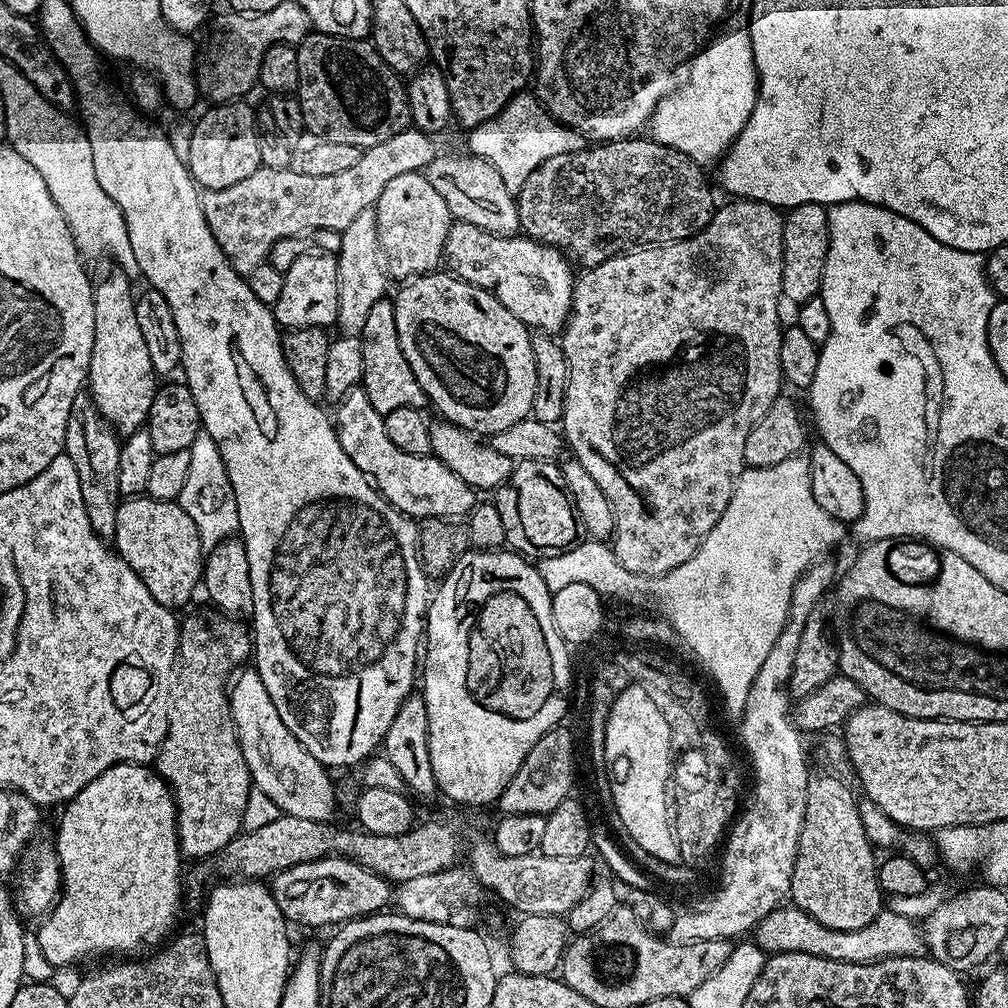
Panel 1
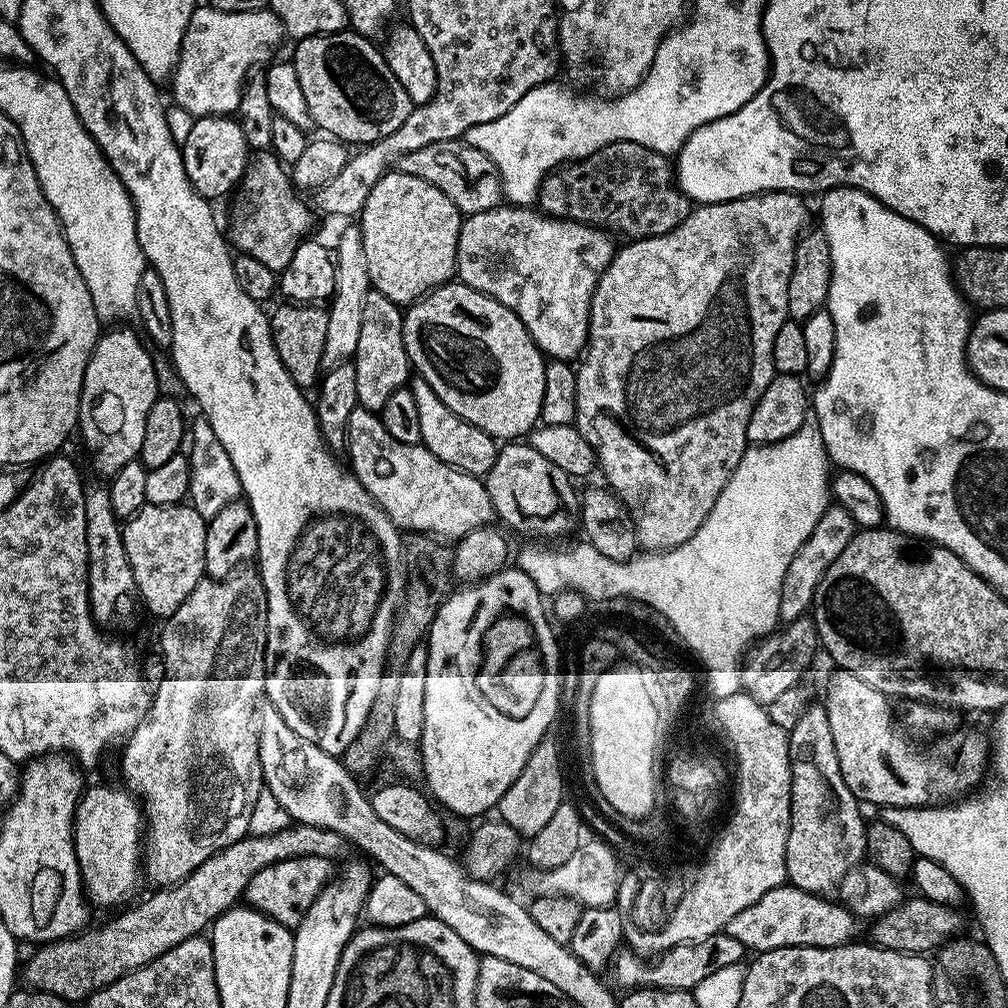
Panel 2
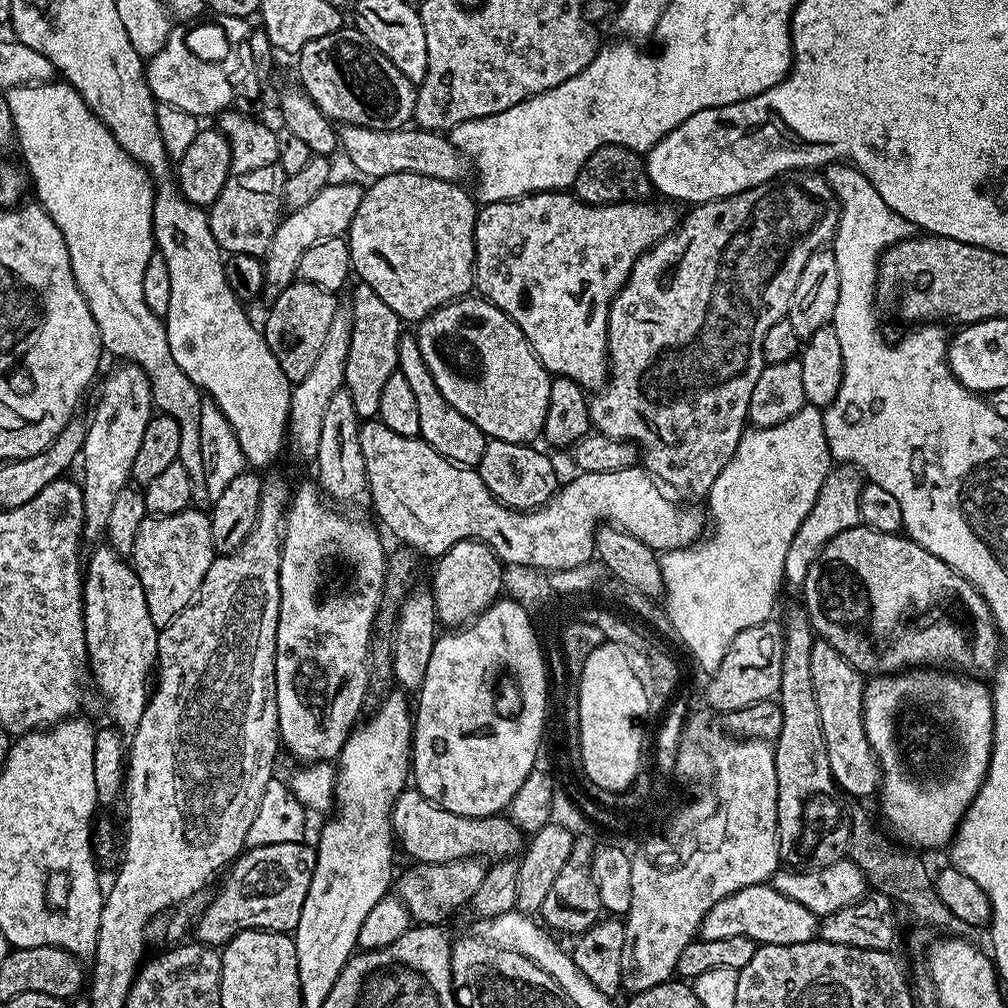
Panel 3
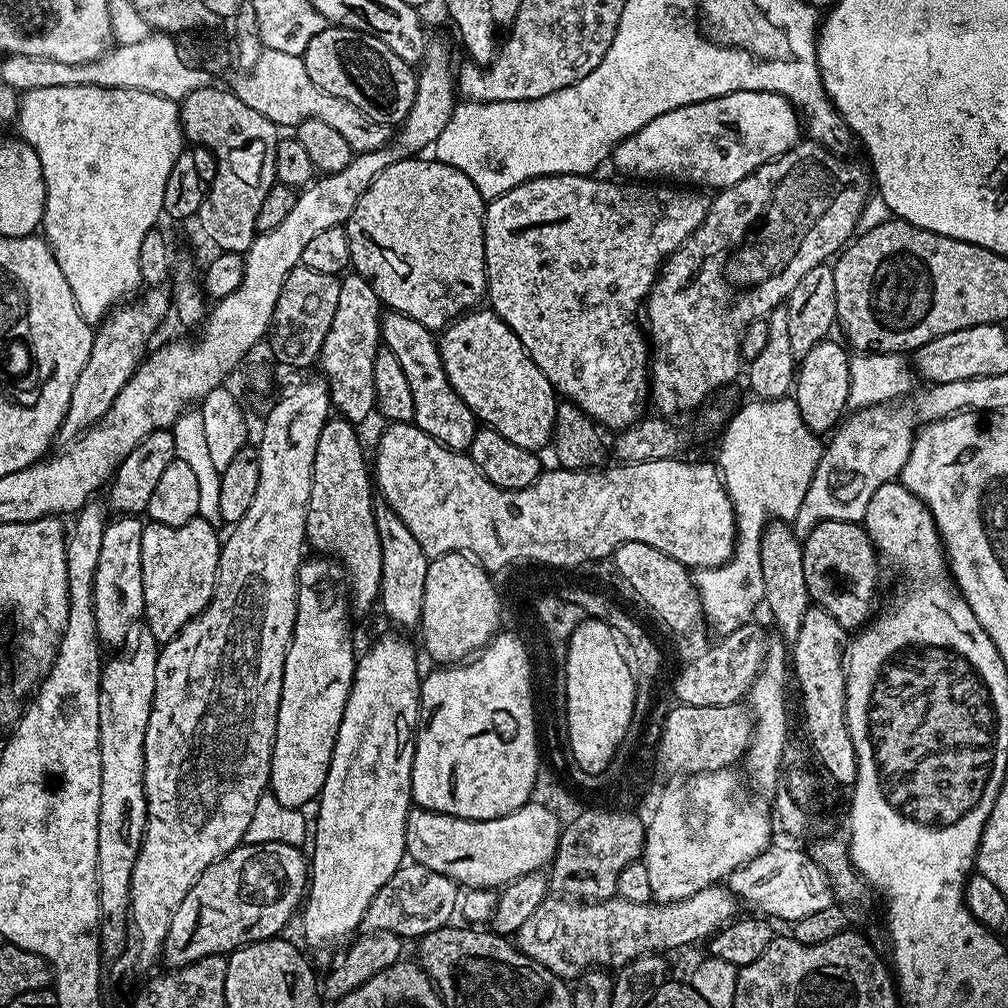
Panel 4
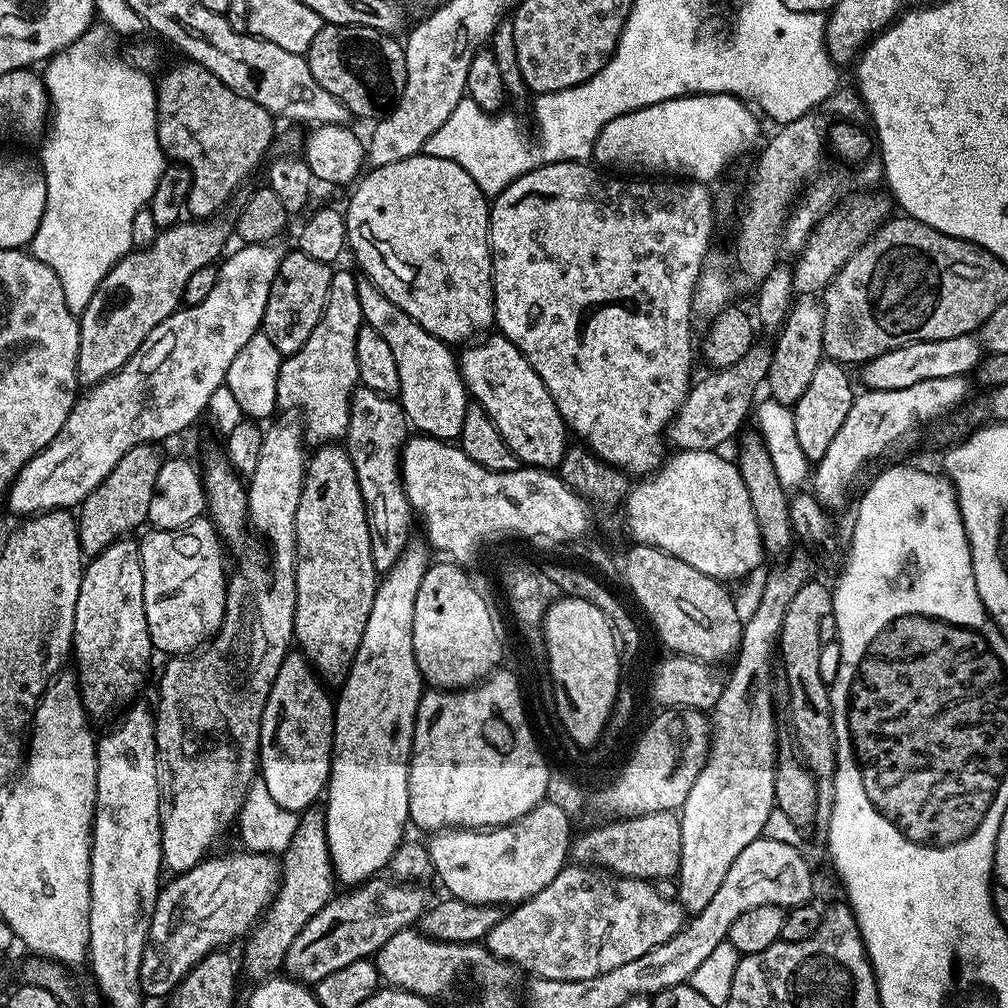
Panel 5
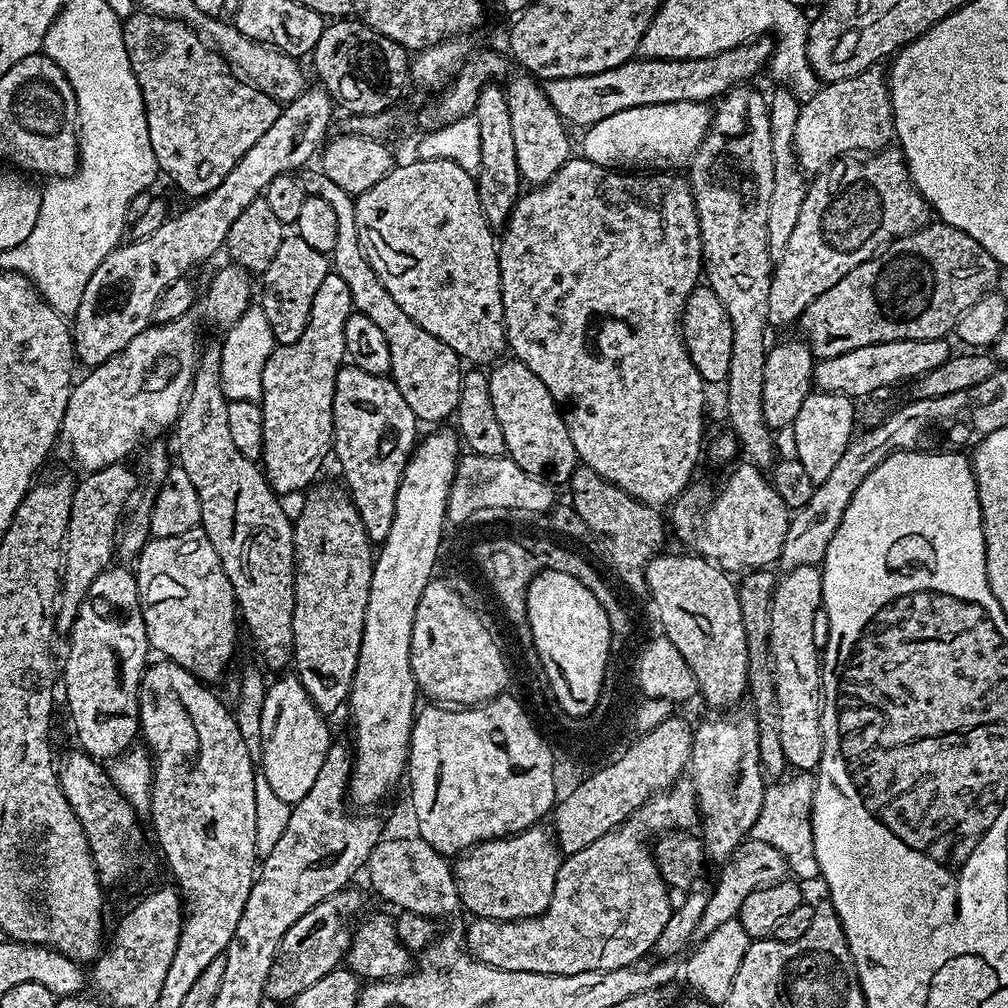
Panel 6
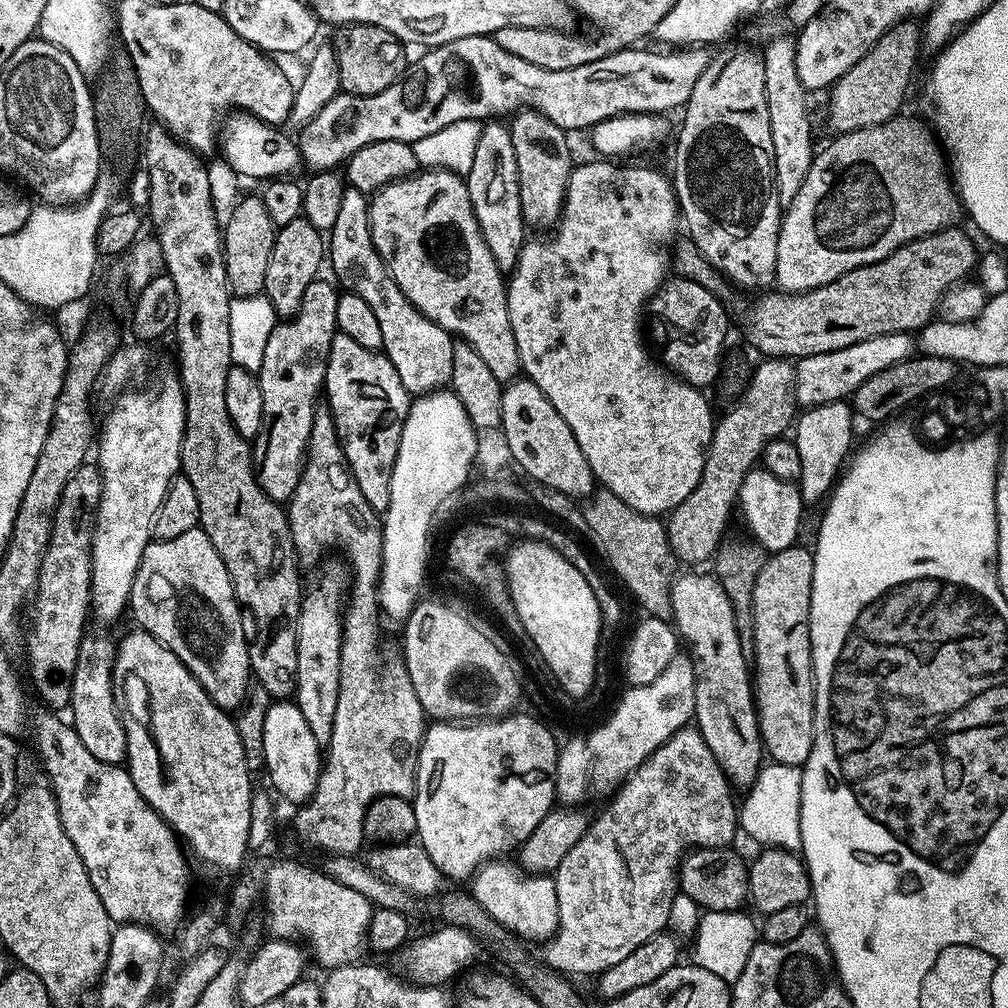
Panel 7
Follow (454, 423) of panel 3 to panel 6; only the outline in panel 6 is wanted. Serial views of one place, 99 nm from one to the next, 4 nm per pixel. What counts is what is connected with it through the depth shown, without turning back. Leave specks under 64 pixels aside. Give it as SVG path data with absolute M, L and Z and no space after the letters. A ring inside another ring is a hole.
M312 167L302 168L297 175L297 180L308 195L321 196L326 202L330 202L330 207L338 218L338 234L330 253L330 264L346 281L346 286L350 286L353 309L366 314L366 318L371 318L382 330L382 334L386 334L386 346L390 346L390 366L392 367L390 379L398 386L402 398L406 398L406 406L410 406L417 421L444 420L447 416L449 419L458 406L462 375L460 357L454 354L454 350L450 350L450 346L446 346L446 342L422 330L422 326L418 326L418 322L409 318L402 310L402 306L398 306L398 302L390 298L386 286L382 286L374 266L370 266L358 242L355 199L346 190L342 190L342 186L330 182L330 178L326 178L319 167Z

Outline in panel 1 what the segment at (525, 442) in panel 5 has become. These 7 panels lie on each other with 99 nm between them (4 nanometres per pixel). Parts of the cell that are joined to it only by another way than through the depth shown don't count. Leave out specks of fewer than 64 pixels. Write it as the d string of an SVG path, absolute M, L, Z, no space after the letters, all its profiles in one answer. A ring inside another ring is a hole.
M444 270L409 279L403 286L405 288L394 296L398 342L402 342L402 354L406 354L406 362L410 362L414 378L418 378L418 386L422 386L430 404L444 415L441 417L473 434L495 434L531 417L536 375L529 327L512 314L493 292Z

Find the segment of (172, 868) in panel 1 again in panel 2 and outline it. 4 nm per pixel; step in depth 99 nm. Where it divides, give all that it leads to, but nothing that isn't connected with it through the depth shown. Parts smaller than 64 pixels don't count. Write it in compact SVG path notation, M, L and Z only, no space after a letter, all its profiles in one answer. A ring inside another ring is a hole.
M100 784L89 792L87 789L76 807L72 834L87 899L93 905L101 904L104 908L122 903L131 894L136 875L139 877L142 872L142 837L146 832L142 805L127 787L119 787Z

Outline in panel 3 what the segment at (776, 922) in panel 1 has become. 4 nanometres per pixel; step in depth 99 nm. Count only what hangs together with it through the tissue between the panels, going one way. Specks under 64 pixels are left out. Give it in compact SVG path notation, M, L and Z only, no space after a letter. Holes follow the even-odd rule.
M765 882L746 886L733 896L722 898L706 914L700 923L699 939L734 938L745 936L761 944L801 944L807 940L815 940L818 936L818 918L806 906L794 902L794 898L786 898L771 883Z

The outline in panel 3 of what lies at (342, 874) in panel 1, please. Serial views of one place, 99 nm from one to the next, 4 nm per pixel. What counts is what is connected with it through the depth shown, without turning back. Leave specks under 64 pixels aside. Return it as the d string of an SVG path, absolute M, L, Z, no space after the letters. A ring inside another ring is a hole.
M282 842L280 845L264 845L249 848L240 853L223 873L224 881L212 901L203 905L194 921L194 936L201 944L223 946L233 940L239 932L253 928L263 932L295 933L298 918L302 918L302 902L310 890L310 878L316 869L316 850L311 843Z

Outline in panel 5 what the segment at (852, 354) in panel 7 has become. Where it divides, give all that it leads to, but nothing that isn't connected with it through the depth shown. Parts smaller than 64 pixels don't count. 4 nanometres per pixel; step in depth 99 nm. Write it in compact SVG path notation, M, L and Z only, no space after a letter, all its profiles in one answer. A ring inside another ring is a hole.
M975 335L941 340L919 340L901 348L892 348L886 354L869 360L859 369L863 387L868 390L902 390L926 378L950 378L975 373L982 359L982 345Z

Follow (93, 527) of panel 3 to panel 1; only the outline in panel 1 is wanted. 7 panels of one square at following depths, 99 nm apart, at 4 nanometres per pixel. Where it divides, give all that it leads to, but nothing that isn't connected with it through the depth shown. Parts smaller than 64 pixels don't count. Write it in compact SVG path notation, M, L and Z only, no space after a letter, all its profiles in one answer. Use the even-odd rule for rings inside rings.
M119 266L113 269L92 286L94 350L90 354L86 388L106 423L121 437L126 437L147 425L150 406L156 397L158 375L137 323L137 297L132 294L129 273Z

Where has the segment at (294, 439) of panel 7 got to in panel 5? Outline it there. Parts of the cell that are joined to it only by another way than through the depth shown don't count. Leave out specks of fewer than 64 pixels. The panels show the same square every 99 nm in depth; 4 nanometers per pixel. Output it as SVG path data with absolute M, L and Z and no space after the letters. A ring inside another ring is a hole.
M333 271L328 305L324 308L318 326L314 326L314 334L310 334L310 338L306 338L306 346L302 346L302 350L298 350L293 356L283 357L278 374L276 403L284 410L301 408L304 411L304 416L302 415L304 439L312 446L340 442L347 437L352 394L360 384L356 339L358 330L365 327L365 323L362 305L358 302L358 286L356 285L358 276L355 271L353 272Z

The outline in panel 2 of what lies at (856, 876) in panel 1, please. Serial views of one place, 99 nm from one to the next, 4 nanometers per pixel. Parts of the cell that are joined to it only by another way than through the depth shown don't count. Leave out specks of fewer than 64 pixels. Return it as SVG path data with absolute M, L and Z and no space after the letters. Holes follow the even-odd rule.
M809 706L798 718L798 726L788 733L788 749L792 763L792 809L790 810L790 834L786 838L787 883L817 894L832 894L840 883L865 859L867 850L866 820L860 817L861 801L850 794L850 786L842 778L838 766L838 750L834 750L834 738L830 735L830 718L826 718L823 706Z

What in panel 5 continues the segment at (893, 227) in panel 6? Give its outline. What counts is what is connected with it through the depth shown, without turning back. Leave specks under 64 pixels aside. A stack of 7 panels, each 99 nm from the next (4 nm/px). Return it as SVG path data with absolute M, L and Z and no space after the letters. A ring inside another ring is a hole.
M864 192L862 196L852 197L847 205L841 203L833 207L814 227L792 268L792 287L797 295L810 296L823 291L853 253L889 219L893 211L891 208L894 208L893 201L887 195L870 193L874 192ZM762 338L753 341L750 350L733 366L715 369L701 381L695 381L666 430L667 441L679 451L715 451L722 447L741 428L747 414L749 417L754 406L752 398L756 388L765 383L771 361L772 344Z

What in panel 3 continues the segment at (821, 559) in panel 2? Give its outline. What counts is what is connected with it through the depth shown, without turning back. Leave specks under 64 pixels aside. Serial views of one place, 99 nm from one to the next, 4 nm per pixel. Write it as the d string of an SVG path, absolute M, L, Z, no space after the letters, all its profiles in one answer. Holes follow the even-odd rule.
M852 470L840 471L844 472L830 471L824 481L821 482L821 489L818 490L817 500L814 502L813 508L808 516L802 520L797 533L794 534L793 541L790 542L789 550L786 553L783 577L783 583L787 587L796 588L796 590L803 589L804 579L810 566L820 557L821 550L827 546L830 538L842 534L842 530L850 530L861 523L861 477Z

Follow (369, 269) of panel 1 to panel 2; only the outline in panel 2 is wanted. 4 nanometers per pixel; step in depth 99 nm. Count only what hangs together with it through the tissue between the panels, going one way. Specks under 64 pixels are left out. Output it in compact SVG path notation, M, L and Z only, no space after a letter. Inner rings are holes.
M352 226L334 244L336 249L336 285L330 303L327 305L326 346L322 346L322 369L349 363L358 350L358 338L362 334L362 314L366 306L366 294L370 290L367 274L363 236L359 227Z

